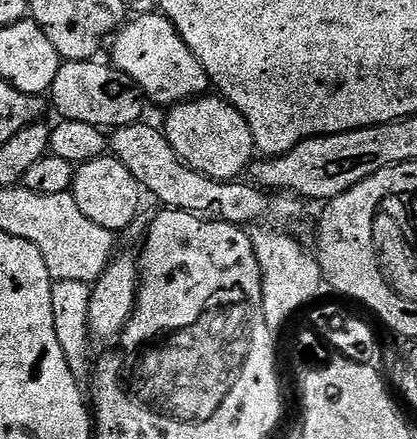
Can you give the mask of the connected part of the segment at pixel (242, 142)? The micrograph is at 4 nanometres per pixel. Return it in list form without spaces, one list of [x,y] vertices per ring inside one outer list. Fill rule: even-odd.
[[[206,94],[191,100],[185,100],[182,104],[174,104],[168,109],[169,117],[163,123],[165,137],[171,142],[175,154],[184,164],[201,172],[212,180],[236,181],[240,172],[244,173],[255,159],[253,147],[253,135],[239,110],[233,107],[228,100],[217,94]]]

